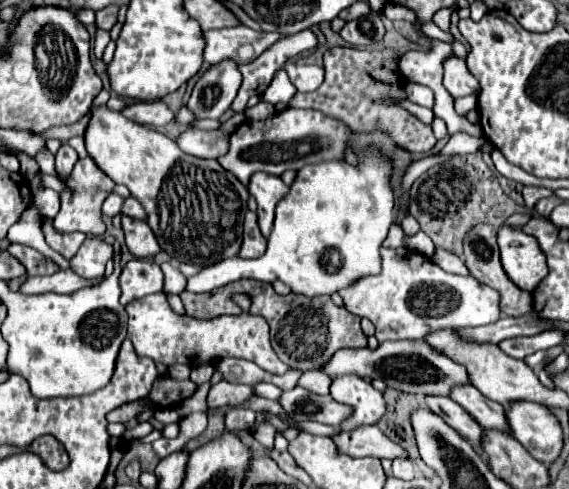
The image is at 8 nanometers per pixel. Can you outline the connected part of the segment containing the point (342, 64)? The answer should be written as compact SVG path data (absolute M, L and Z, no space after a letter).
M334 47L326 51L326 71L334 71L334 81L342 75L342 85L322 85L314 93L297 92L290 101L292 107L310 107L328 113L328 117L340 119L346 125L350 125L354 131L370 131L374 127L382 127L388 131L398 145L404 145L406 149L414 153L428 153L436 145L436 137L432 133L432 127L422 123L416 115L404 111L396 105L380 105L378 99L392 95L398 99L404 99L402 91L402 75L398 71L398 55L392 51L366 51L356 47Z

